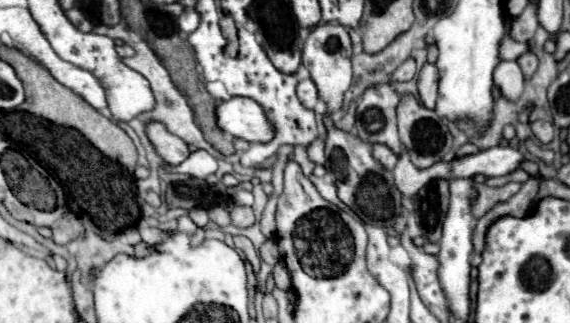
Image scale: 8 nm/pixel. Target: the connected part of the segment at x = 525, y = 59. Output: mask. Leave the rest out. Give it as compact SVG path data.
M525 53L525 55L519 57L519 65L521 65L521 69L523 69L523 75L525 75L525 77L531 77L533 71L537 69L537 57L535 57L533 53Z

